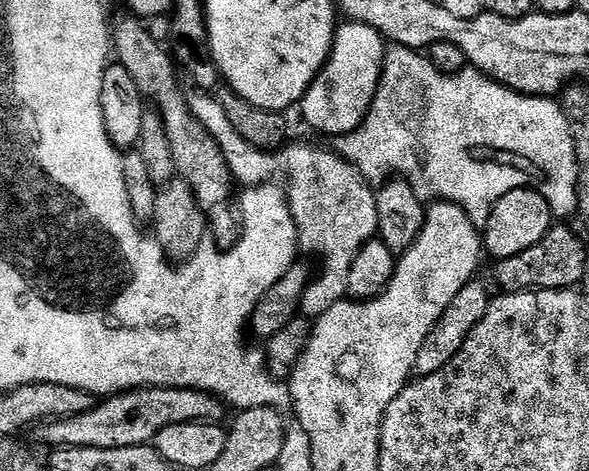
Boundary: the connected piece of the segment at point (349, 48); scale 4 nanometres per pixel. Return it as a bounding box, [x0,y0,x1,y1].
[299,21,386,140]

